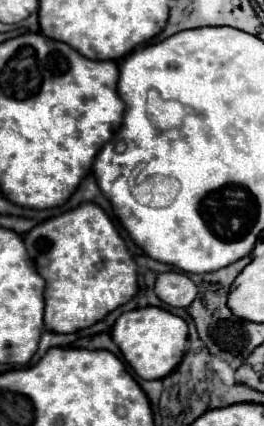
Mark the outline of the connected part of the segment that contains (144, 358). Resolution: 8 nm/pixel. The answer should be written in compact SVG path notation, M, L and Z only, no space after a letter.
M155 306L137 308L131 312L123 312L113 330L113 342L119 346L123 358L135 370L135 374L143 380L161 380L171 374L185 356L187 350L187 324L183 318Z

